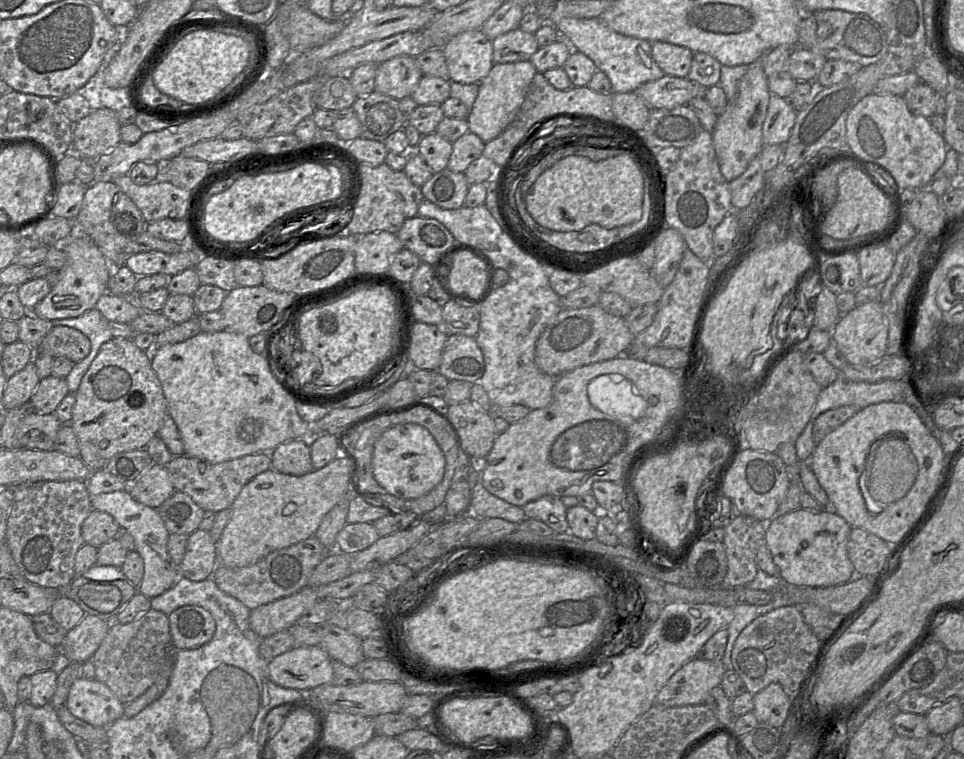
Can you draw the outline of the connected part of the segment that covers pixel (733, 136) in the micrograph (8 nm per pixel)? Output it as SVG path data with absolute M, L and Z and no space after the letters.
M764 56L748 65L748 71L739 83L736 99L728 102L723 113L718 115L711 133L720 172L728 182L743 174L763 148L762 125L770 99L767 77L763 70L763 58Z

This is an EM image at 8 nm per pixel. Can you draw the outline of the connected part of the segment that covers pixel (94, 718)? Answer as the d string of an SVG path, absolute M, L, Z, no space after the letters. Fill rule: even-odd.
M77 678L65 702L77 718L97 727L108 727L124 716L124 704L97 679Z

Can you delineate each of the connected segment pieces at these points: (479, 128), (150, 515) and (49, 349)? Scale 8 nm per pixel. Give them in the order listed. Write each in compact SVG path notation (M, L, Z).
M530 60L494 63L488 75L479 83L478 95L467 117L469 131L485 143L498 137L515 120L536 73Z
M129 489L91 496L94 510L110 514L121 529L127 530L134 538L135 551L144 561L144 575L137 590L139 593L154 598L175 585L180 578L179 568L173 563L168 553L169 532L157 509L150 508L136 501Z
M54 326L43 339L38 350L53 358L66 357L74 364L83 360L91 350L89 338L79 330Z

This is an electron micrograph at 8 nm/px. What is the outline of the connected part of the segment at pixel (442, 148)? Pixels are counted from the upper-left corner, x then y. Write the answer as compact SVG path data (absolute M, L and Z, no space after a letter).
M433 132L422 135L416 148L412 150L424 159L432 173L437 173L447 168L452 153L452 142Z

